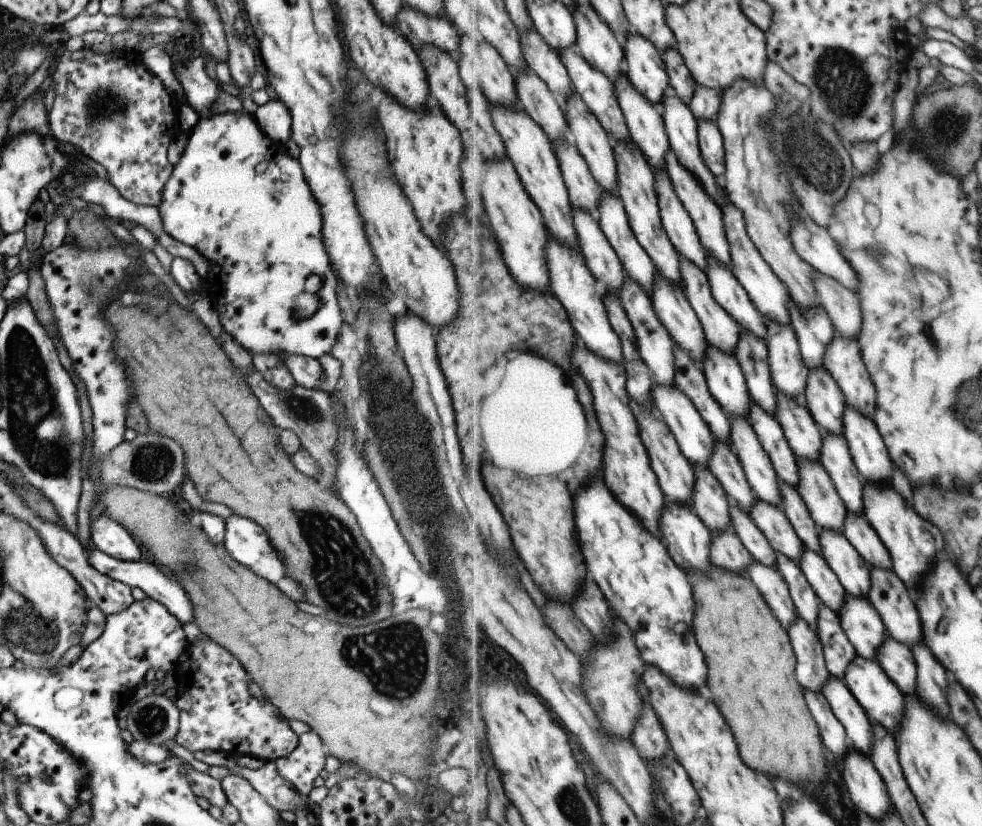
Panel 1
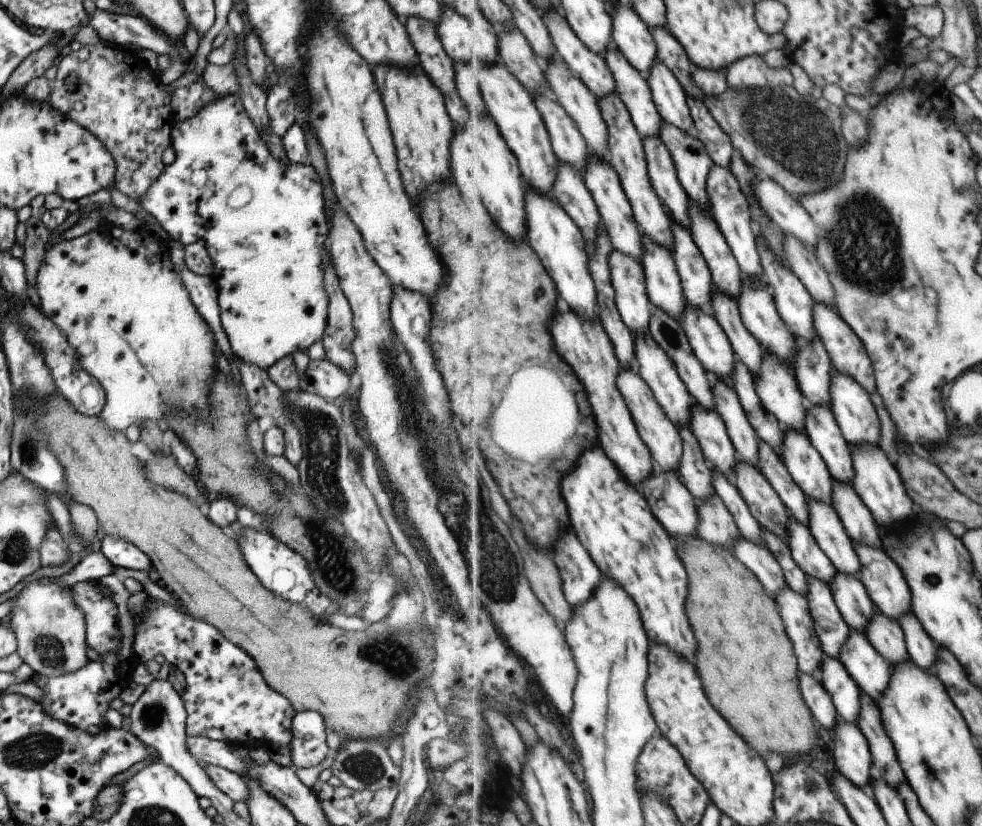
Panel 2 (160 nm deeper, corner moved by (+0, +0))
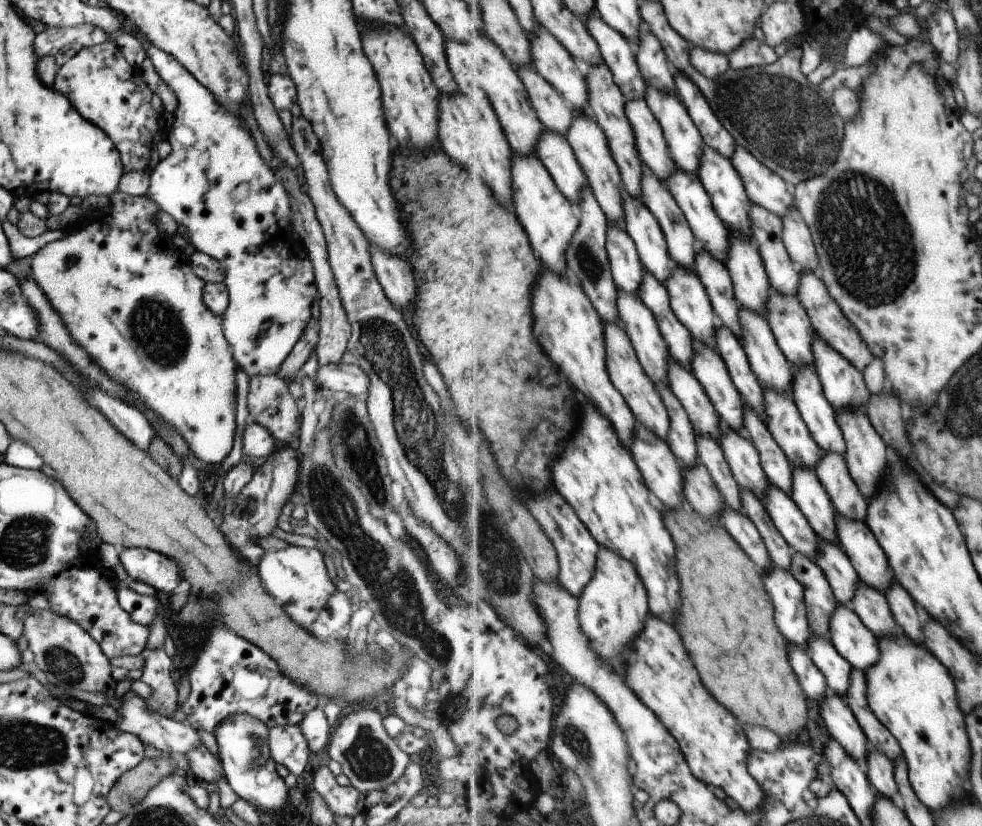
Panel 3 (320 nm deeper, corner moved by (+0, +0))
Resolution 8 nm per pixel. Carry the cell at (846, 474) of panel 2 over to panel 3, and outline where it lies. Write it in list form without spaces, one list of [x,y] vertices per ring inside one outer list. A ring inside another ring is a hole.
[[[809,365],[801,367],[797,372],[794,370],[791,394],[821,448],[844,455],[846,440],[817,370]]]

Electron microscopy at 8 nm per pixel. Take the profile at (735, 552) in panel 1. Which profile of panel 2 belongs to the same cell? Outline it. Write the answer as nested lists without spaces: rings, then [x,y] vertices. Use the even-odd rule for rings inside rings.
[[[715,493],[697,504],[698,536],[715,545],[735,546],[741,538],[740,528],[721,496]]]

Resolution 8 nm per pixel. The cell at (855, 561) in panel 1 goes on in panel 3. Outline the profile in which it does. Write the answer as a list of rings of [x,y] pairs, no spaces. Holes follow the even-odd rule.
[[[815,468],[793,469],[792,497],[819,537],[839,543],[836,506]]]

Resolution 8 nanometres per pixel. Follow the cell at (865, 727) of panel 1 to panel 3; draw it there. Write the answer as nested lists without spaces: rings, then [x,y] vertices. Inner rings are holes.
[[[811,635],[808,653],[827,679],[830,691],[848,696],[852,686],[854,666],[836,649],[832,640],[819,635]]]

